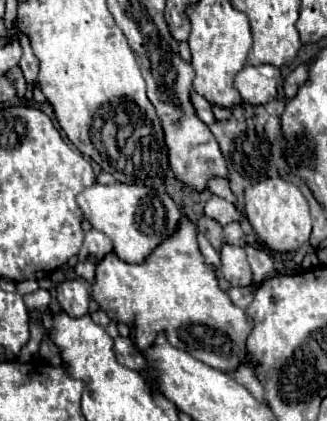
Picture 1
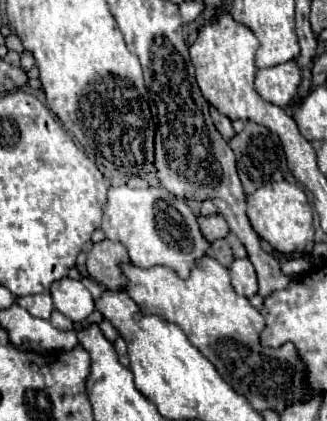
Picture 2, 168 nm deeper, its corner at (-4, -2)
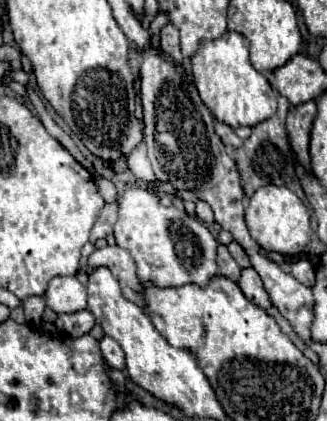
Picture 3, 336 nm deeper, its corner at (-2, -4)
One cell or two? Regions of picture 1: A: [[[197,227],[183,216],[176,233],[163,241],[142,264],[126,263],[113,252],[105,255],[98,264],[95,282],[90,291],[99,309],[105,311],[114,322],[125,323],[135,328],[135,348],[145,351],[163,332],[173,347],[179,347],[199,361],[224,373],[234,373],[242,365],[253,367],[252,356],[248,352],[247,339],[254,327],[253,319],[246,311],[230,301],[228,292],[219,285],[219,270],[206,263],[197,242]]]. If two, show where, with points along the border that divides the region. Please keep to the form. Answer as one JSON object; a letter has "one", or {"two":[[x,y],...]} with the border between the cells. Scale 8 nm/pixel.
{"A":"one"}

